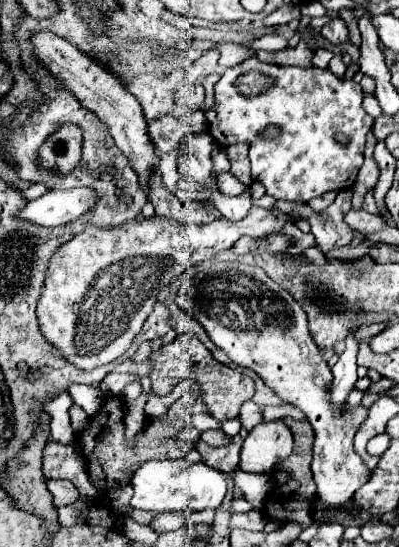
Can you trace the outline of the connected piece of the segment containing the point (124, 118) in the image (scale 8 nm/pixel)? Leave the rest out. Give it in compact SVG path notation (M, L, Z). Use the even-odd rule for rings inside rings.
M43 31L43 33L33 35L33 47L35 47L33 53L37 55L37 59L43 65L47 65L51 69L51 73L57 75L63 81L63 85L67 85L67 89L71 89L75 93L75 97L79 97L83 107L95 111L97 117L105 125L109 125L117 147L127 155L131 167L139 175L139 183L141 183L143 191L147 193L147 179L151 177L151 171L155 171L155 167L159 165L159 157L157 157L155 145L149 137L147 119L141 111L139 101L131 93L127 93L125 87L113 75L109 75L109 71L105 71L99 63L95 63L89 55L81 53L77 47L69 45L65 39L57 37L49 31Z

